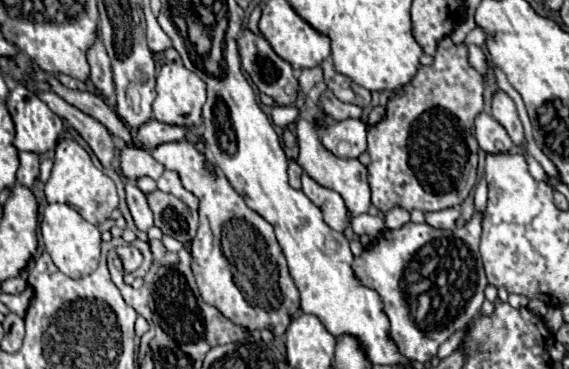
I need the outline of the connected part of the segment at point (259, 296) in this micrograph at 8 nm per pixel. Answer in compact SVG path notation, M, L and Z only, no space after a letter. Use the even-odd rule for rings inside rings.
M186 140L168 142L152 148L150 154L156 162L164 164L166 170L174 170L180 176L182 186L200 200L200 228L192 244L192 258L196 284L204 302L210 304L210 278L228 278L230 282L220 282L216 290L222 290L224 296L230 298L240 294L240 300L236 300L238 304L224 304L216 308L228 320L246 330L268 328L274 336L284 336L290 320L300 312L300 298L272 226L246 206L244 198L222 174L212 176L204 170L204 156L196 152L194 144ZM214 246L220 254L212 254Z

